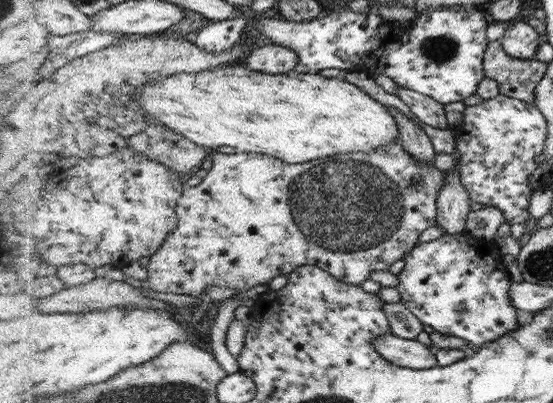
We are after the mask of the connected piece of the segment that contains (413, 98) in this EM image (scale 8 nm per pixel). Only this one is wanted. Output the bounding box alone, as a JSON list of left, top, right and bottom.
[396,86,447,128]

